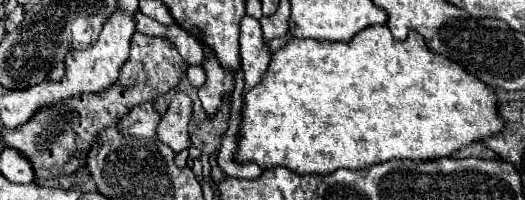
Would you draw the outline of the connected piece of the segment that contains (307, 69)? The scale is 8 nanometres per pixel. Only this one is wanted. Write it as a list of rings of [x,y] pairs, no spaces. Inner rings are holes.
[[[371,25],[371,27],[363,29],[363,31],[359,31],[349,43],[331,43],[331,41],[315,41],[315,39],[291,39],[279,51],[271,53],[269,67],[263,73],[259,85],[255,85],[243,97],[239,143],[237,143],[237,151],[235,151],[233,159],[239,161],[239,163],[251,163],[253,161],[253,163],[257,163],[263,169],[281,165],[281,167],[287,167],[287,169],[299,173],[299,175],[307,175],[307,173],[329,175],[331,171],[337,171],[339,167],[363,169],[363,167],[369,167],[369,165],[375,165],[375,163],[383,163],[383,161],[389,161],[389,159],[419,159],[419,161],[427,161],[427,159],[447,157],[453,151],[461,149],[463,145],[477,143],[477,141],[481,141],[485,137],[491,137],[491,135],[499,133],[501,129],[503,129],[503,121],[501,121],[501,117],[497,113],[497,99],[495,99],[493,89],[489,89],[485,83],[481,83],[479,79],[469,75],[463,67],[455,65],[453,61],[445,59],[443,55],[437,55],[437,53],[429,51],[429,47],[425,45],[425,39],[419,37],[419,33],[411,31],[411,35],[405,41],[397,41],[397,39],[393,39],[393,35],[387,29],[387,25]]]

